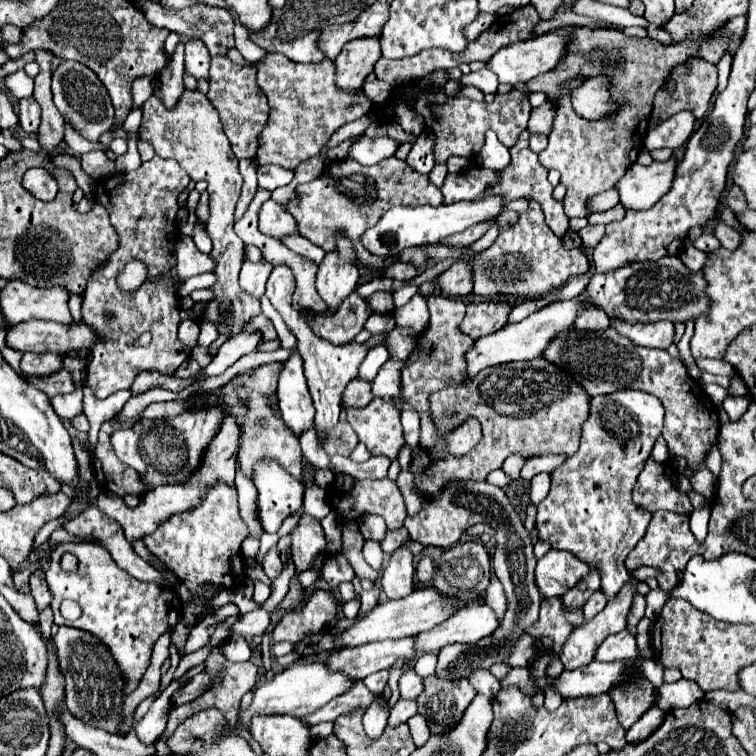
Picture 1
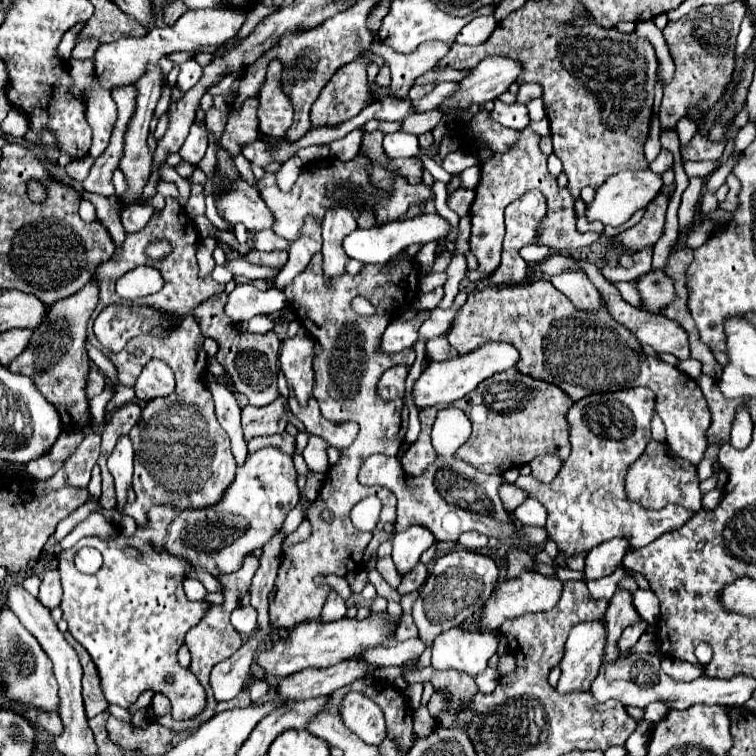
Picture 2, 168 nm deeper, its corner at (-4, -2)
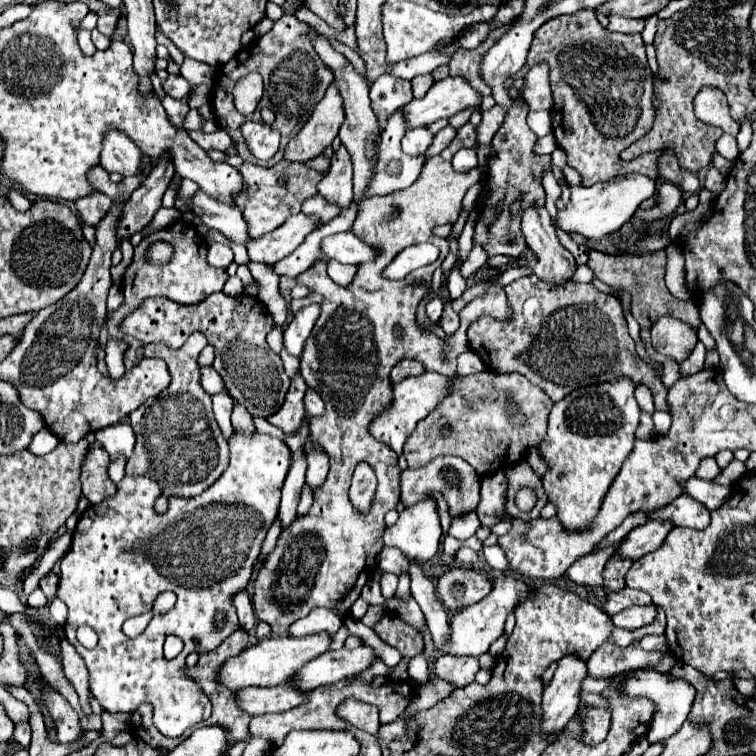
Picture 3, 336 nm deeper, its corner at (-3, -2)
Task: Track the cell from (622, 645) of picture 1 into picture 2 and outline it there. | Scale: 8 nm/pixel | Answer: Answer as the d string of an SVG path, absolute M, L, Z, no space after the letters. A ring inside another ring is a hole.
M639 623L639 625L631 625L631 627L627 627L627 629L623 631L623 635L619 637L619 641L617 641L619 653L621 653L621 655L629 653L631 647L633 647L633 645L639 641L639 637L645 633L645 629L647 629L645 623Z

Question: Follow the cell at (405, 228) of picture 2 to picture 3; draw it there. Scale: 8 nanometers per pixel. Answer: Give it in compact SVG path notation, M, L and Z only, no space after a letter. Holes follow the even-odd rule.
M352 231L324 237L320 249L322 249L322 255L326 259L334 259L338 263L356 263L356 265L360 265L360 263L372 261L376 257L376 249L358 241L358 237L354 237Z

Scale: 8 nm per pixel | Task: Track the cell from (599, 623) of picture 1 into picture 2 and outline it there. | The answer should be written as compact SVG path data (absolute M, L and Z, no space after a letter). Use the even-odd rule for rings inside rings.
M603 619L579 623L571 629L565 655L559 663L561 679L557 685L559 693L567 691L587 691L591 681L597 677L599 667L603 665L607 643L607 629Z

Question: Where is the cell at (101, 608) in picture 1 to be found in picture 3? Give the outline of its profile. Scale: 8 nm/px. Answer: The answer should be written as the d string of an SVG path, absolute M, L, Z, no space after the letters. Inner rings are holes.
M232 433L228 437L230 447L230 463L226 471L198 497L170 497L168 511L164 515L154 513L154 501L162 495L162 489L156 481L146 475L126 475L112 497L106 497L100 505L88 507L73 533L70 553L62 557L60 563L60 587L58 597L68 605L68 621L64 625L66 639L78 655L84 659L88 669L90 691L96 695L98 703L110 713L132 713L138 705L150 703L154 707L154 725L166 737L180 737L186 729L206 721L210 717L210 701L198 693L198 684L183 673L188 653L206 653L216 649L226 637L230 637L236 629L240 629L236 607L232 605L232 597L246 589L252 567L260 555L260 547L264 537L278 515L280 505L280 489L286 477L286 469L290 467L290 449L282 439L272 435L254 433L240 435ZM172 591L176 593L176 605L162 615L154 615L146 627L146 631L134 639L122 633L122 623L128 617L142 615L154 607L154 601L160 593ZM226 611L228 621L224 629L214 629L214 613ZM78 625L90 625L98 633L98 645L94 649L86 649L76 639ZM166 635L178 635L184 641L184 651L168 661L162 653L162 645ZM194 637L200 641L194 643Z

